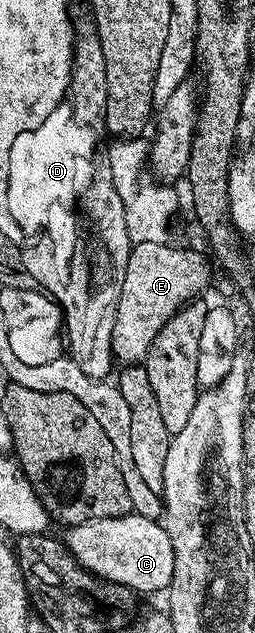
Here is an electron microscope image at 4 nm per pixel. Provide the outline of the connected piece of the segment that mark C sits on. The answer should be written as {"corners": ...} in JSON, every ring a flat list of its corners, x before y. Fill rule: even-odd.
{"corners":[[135,512,116,518,92,519,86,523,71,525,65,532,64,543,74,560,83,569,106,581,126,585,135,593,158,592,169,589,172,582,172,538,168,538,165,527,158,520,149,520]]}

